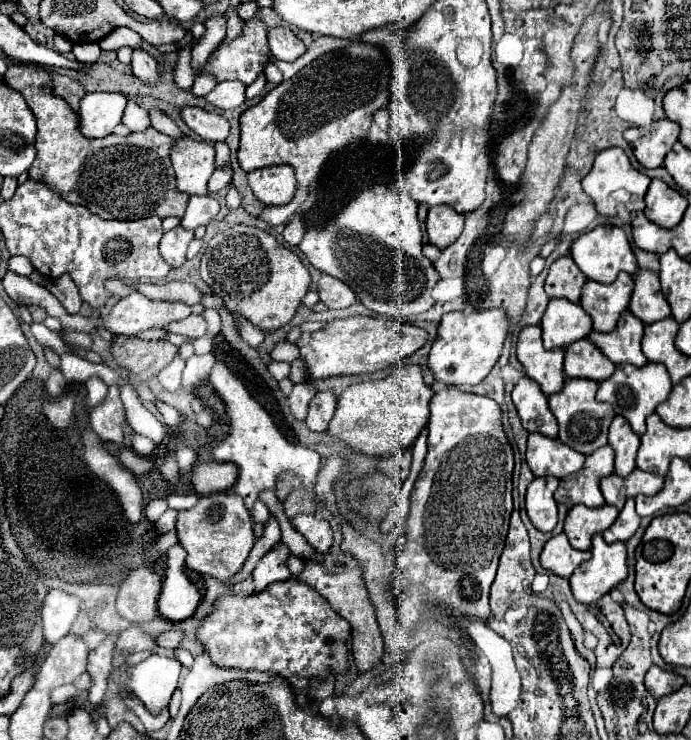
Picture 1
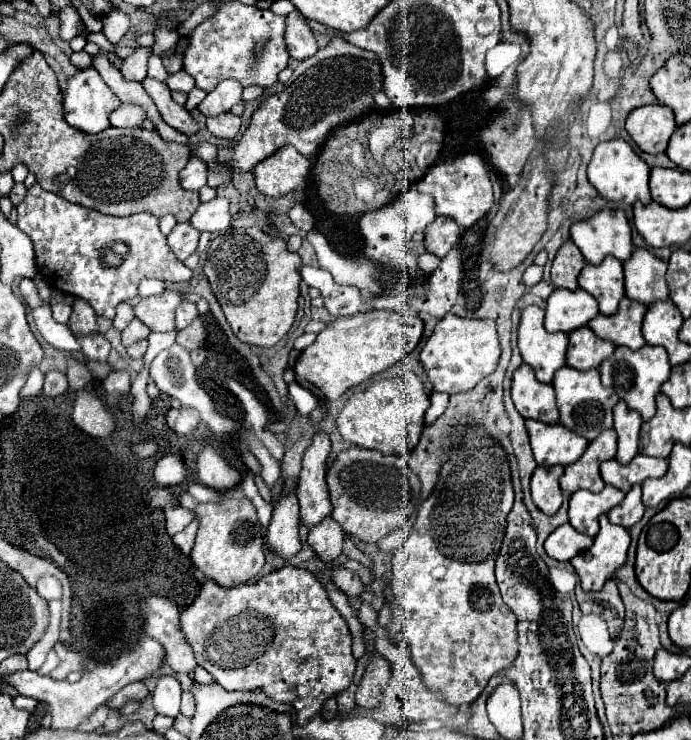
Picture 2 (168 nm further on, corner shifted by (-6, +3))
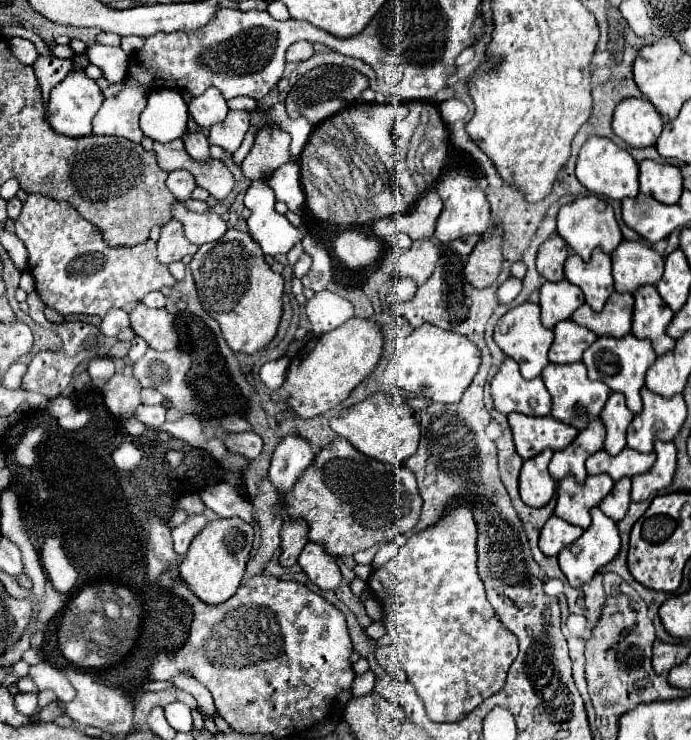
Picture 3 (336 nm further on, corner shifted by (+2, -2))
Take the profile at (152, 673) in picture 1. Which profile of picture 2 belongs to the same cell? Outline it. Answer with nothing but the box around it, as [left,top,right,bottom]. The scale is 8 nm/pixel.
[152,673,180,717]

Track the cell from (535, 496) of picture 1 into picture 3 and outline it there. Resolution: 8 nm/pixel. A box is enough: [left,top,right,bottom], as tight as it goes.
[520,450,556,508]

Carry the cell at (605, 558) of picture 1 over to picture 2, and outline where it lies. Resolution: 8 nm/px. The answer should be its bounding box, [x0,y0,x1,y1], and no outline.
[570,515,628,591]

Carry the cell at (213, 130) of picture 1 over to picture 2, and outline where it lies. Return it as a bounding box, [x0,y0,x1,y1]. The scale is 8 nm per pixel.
[206,113,242,139]

